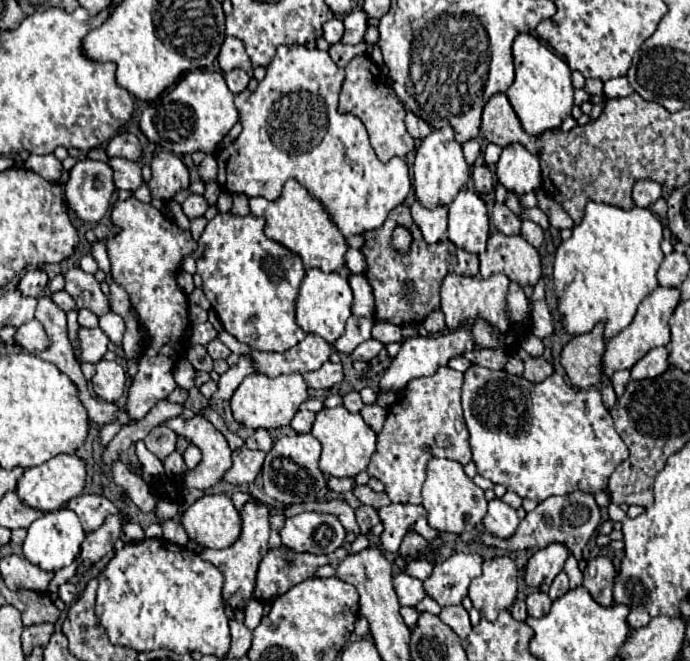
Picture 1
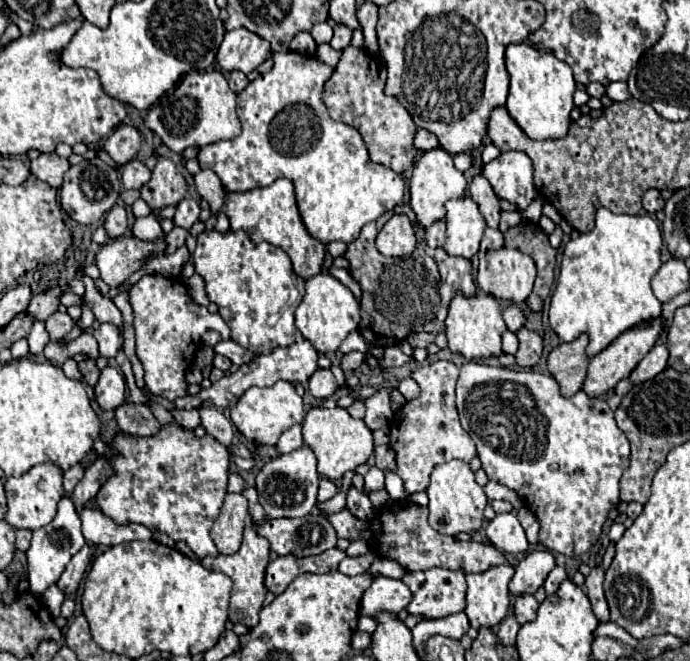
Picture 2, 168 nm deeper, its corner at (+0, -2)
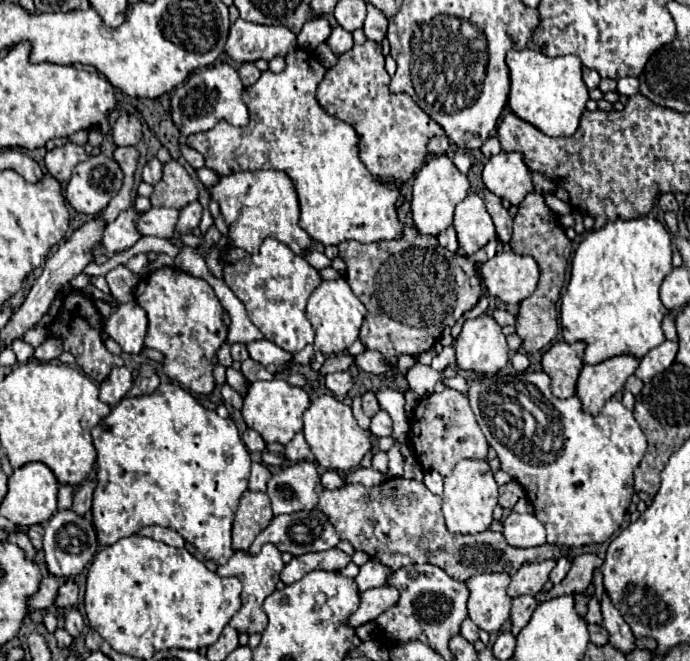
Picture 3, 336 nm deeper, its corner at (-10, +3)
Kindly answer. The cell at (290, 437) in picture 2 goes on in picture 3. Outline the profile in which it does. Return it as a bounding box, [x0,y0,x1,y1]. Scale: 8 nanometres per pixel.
[284,432,310,464]

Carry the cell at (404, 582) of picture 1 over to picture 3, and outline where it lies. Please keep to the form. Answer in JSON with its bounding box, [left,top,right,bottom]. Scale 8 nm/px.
[348,586,398,628]

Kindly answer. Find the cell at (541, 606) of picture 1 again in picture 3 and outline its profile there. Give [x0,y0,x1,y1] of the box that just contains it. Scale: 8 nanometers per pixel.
[510,596,538,636]

